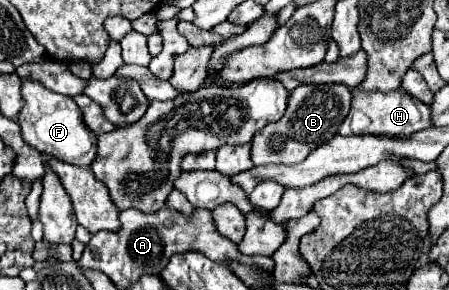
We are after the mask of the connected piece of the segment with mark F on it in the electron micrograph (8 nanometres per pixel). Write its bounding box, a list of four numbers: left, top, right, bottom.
[17,81,97,167]

